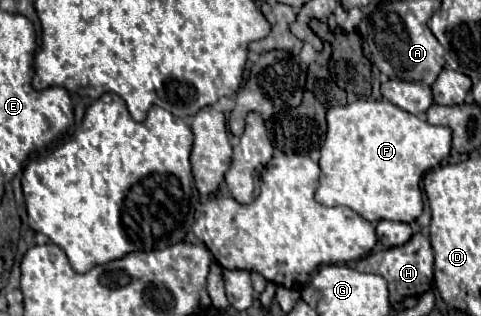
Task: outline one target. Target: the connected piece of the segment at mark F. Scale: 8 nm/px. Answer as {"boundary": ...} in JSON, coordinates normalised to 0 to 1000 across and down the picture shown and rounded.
{"boundary":[[[740,316],[715,339],[686,339],[678,358],[678,446],[669,459],[665,497],[665,585],[657,598],[657,636],[674,649],[715,649],[765,693],[769,706],[786,706],[794,693],[861,706],[877,674],[877,604],[869,566],[881,560],[886,541],[911,528],[936,484],[940,415],[931,402],[894,396],[819,326],[798,316]]]}

